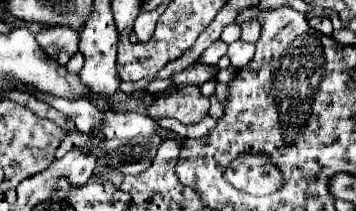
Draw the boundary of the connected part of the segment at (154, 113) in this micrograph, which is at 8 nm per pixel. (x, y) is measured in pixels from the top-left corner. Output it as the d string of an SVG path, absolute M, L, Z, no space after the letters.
M187 85L187 87L179 87L179 91L175 95L155 99L153 105L149 107L147 115L151 119L173 117L173 119L181 121L183 125L191 125L191 123L197 123L203 117L207 117L207 111L209 111L209 99L201 97L199 87Z

